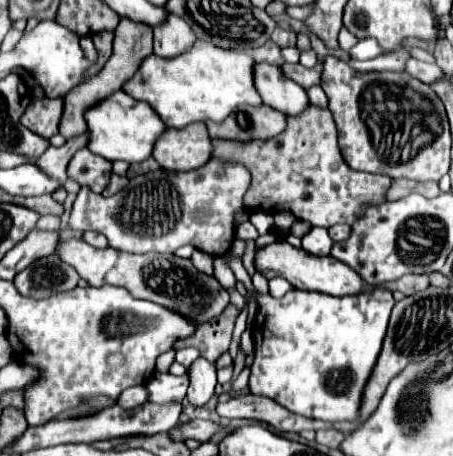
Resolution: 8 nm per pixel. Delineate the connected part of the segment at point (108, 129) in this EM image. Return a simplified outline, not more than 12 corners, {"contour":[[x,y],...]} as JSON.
{"contour":[[122,90],[86,110],[88,150],[110,162],[150,158],[166,128]]}

